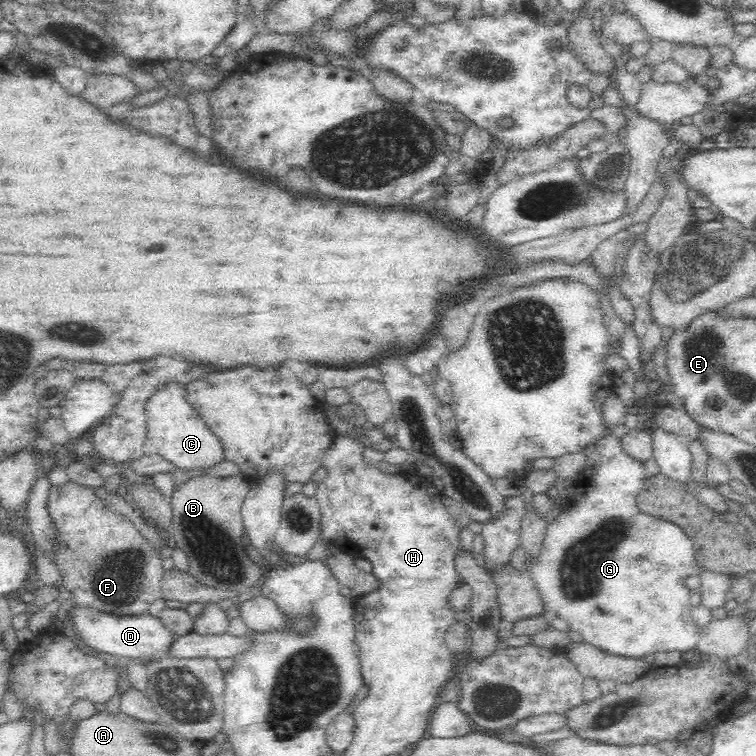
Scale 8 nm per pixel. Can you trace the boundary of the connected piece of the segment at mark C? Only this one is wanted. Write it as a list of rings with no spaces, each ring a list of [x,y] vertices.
[[[167,384],[146,403],[147,443],[177,469],[206,474],[225,459],[223,442],[214,430],[184,401],[181,384]]]

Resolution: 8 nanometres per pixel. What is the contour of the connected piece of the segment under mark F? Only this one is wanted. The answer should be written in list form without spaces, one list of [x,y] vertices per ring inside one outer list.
[[[70,481],[60,485],[59,487],[52,486],[49,490],[49,499],[47,503],[50,514],[54,519],[54,524],[56,524],[58,530],[61,532],[58,541],[57,567],[61,571],[61,576],[65,578],[64,587],[72,592],[72,597],[75,600],[75,604],[78,609],[90,609],[104,613],[110,612],[110,614],[119,616],[138,615],[143,614],[144,611],[148,611],[150,604],[152,604],[156,599],[163,598],[161,578],[164,570],[161,565],[162,559],[160,558],[159,551],[152,543],[146,540],[145,537],[139,533],[130,519],[122,517],[116,511],[111,512],[111,510],[104,509],[104,507],[102,507],[102,503],[100,503],[100,499],[94,494],[93,488],[81,487],[80,485],[74,484]]]

